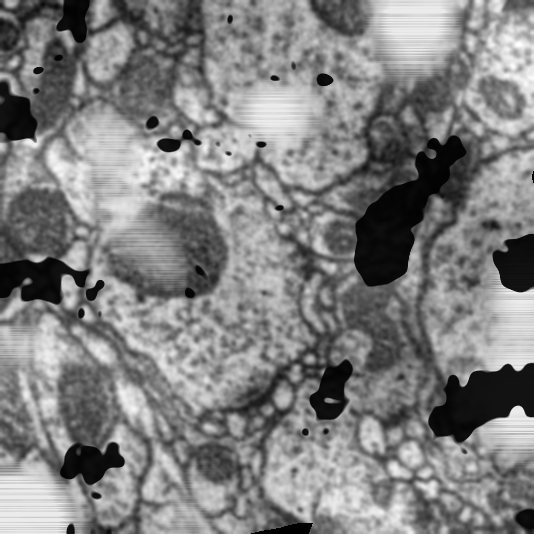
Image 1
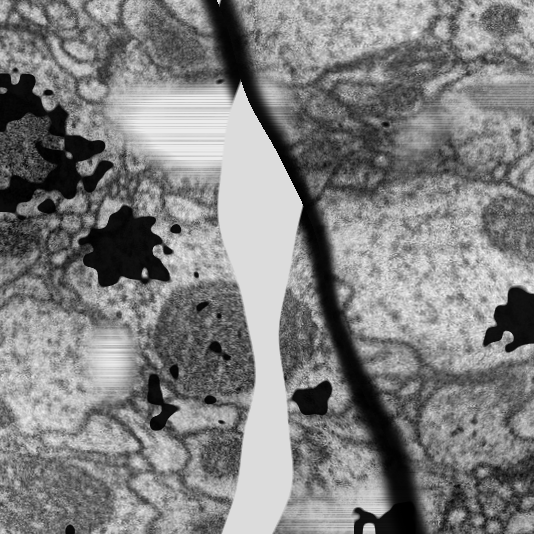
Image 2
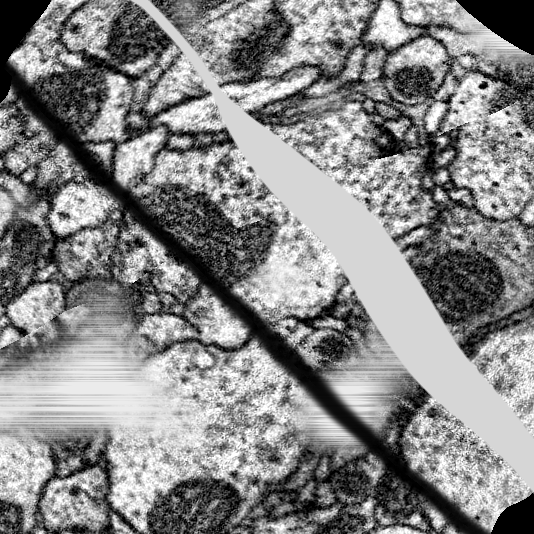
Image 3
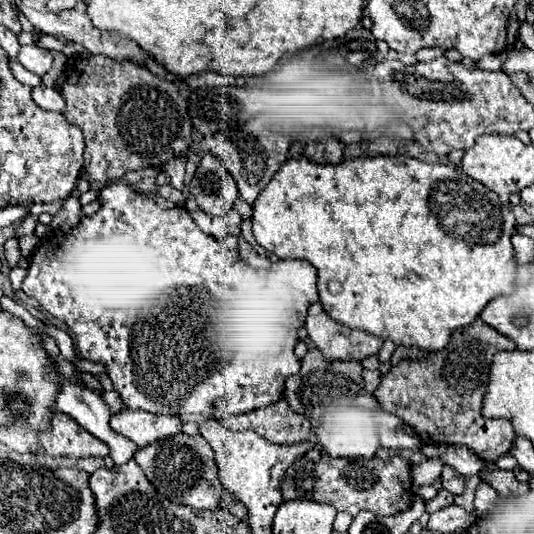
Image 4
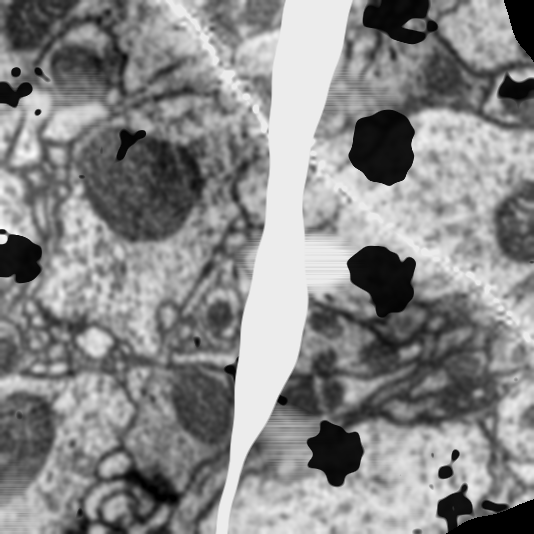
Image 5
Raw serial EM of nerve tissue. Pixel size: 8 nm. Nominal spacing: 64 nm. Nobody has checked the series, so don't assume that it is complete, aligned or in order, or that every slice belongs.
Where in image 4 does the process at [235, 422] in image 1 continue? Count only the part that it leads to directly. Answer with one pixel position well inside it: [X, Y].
[28, 244]

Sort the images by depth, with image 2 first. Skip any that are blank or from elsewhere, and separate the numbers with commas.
2, 5, 4, 3, 1

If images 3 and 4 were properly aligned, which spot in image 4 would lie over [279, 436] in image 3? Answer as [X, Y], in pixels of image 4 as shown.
[362, 182]

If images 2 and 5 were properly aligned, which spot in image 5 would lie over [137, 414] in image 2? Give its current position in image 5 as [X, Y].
[35, 141]

